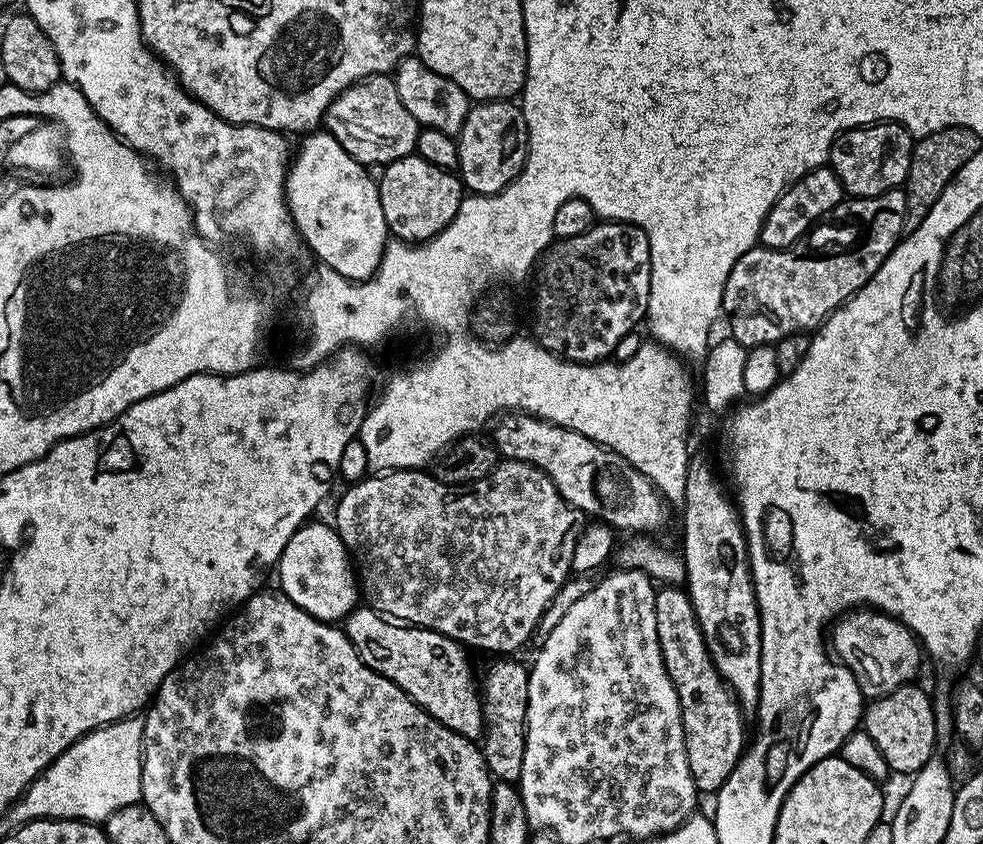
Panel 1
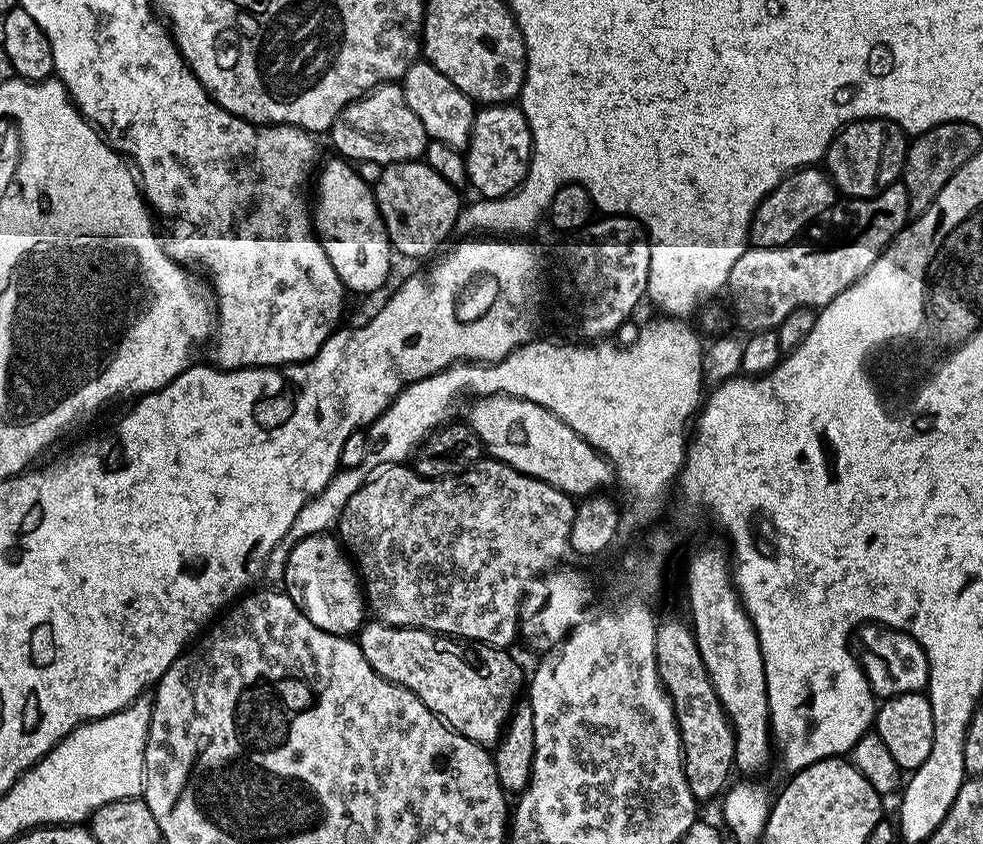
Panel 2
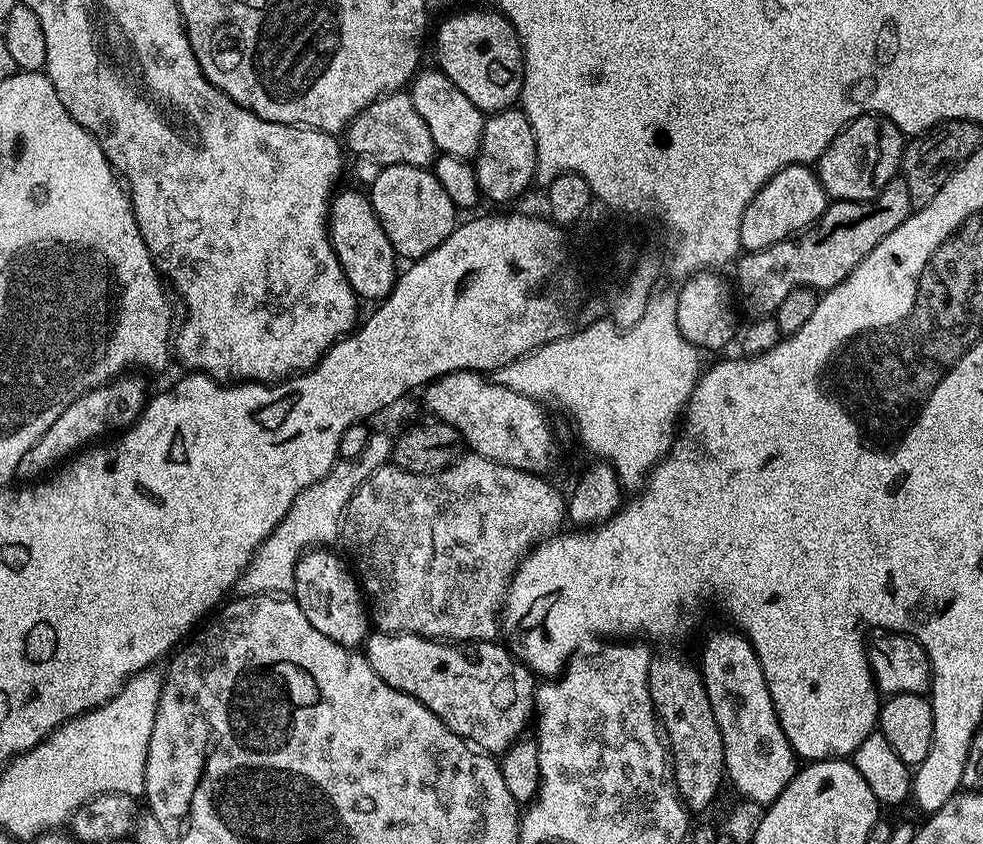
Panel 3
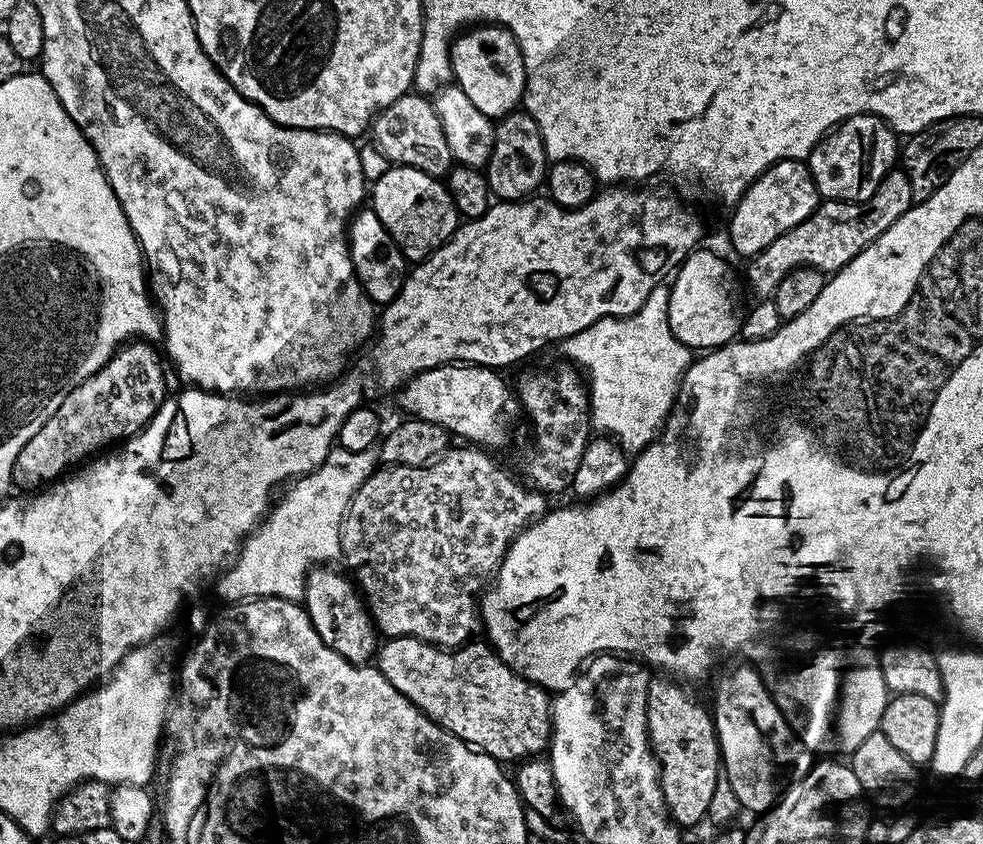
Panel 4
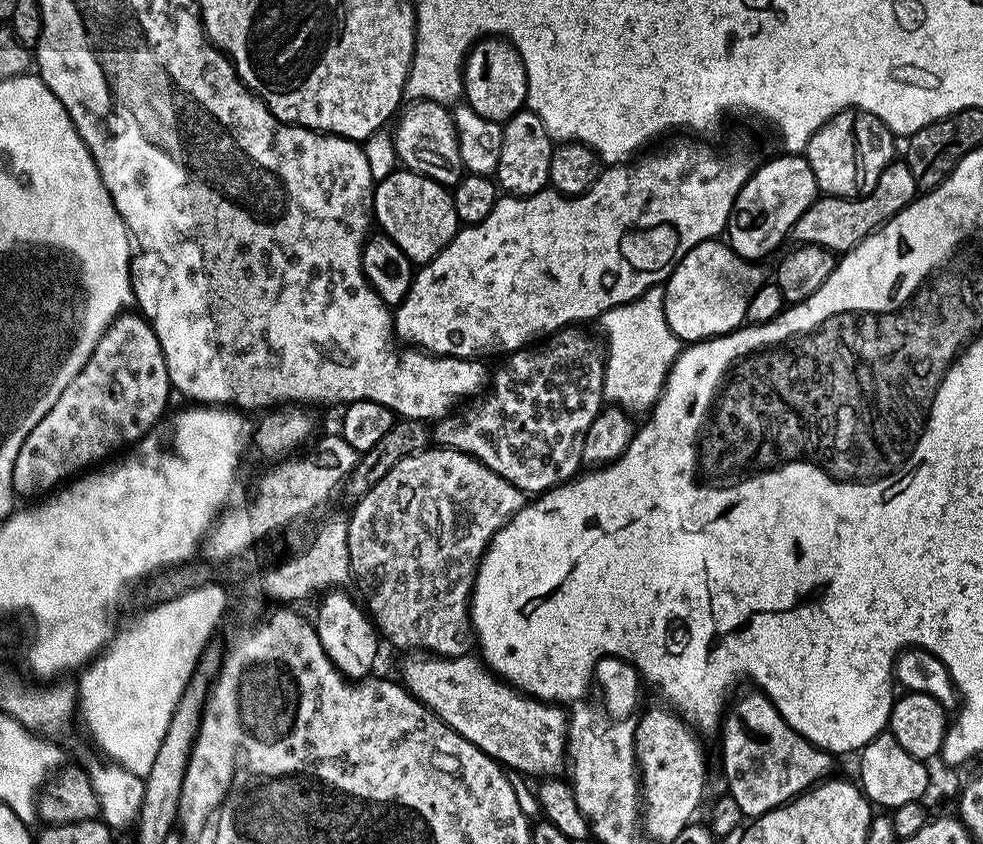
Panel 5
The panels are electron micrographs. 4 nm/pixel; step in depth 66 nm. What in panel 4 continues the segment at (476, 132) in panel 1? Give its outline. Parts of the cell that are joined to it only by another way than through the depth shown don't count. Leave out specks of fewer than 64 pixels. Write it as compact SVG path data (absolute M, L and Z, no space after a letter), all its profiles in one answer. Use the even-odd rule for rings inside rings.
M517 110L499 117L494 134L494 150L486 165L488 185L493 197L500 202L519 202L531 197L536 187L543 185L550 161L542 134L538 130L538 122L527 110Z

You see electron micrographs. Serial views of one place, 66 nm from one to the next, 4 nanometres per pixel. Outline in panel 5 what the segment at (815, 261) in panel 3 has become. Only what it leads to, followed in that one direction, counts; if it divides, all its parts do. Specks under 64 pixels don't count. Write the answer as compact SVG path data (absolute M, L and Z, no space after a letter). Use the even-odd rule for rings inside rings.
M893 159L892 163L882 170L874 190L868 196L860 196L856 200L844 200L841 196L821 195L794 222L790 236L797 245L817 244L820 248L827 248L833 254L849 252L858 246L871 232L881 228L887 220L894 218L894 214L901 212L907 204L911 204L918 195L914 182L914 174L910 174L910 166L903 159Z

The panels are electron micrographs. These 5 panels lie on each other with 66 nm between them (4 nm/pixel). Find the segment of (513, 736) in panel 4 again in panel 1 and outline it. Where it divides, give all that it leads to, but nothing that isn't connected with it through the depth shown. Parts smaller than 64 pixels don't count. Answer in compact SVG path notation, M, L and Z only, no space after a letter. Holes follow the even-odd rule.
M367 606L353 608L342 628L370 670L397 684L419 708L431 714L442 726L467 740L476 742L481 739L486 725L478 676L472 673L469 649L459 640L451 640L449 636L431 632L428 628L393 622Z

